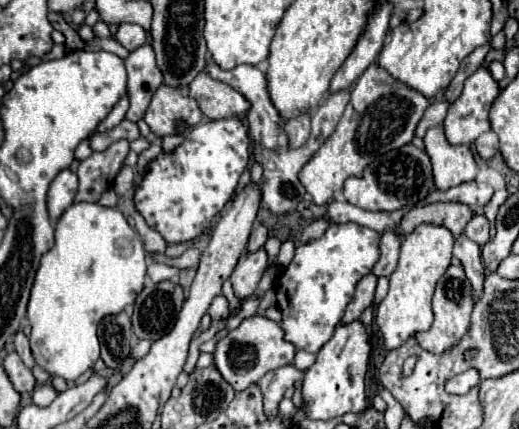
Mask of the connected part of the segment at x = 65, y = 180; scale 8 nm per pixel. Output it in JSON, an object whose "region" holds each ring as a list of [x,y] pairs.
{"region":[[[69,168],[61,170],[51,186],[49,186],[49,192],[47,192],[47,208],[49,208],[49,218],[51,222],[55,222],[65,208],[69,208],[73,204],[73,198],[75,198],[75,192],[77,192],[77,174],[71,172]]]}

